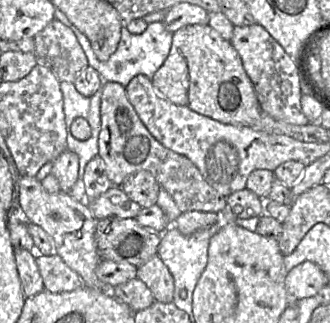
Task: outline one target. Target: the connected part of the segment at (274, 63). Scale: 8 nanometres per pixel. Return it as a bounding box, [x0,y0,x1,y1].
[230,23,309,123]

